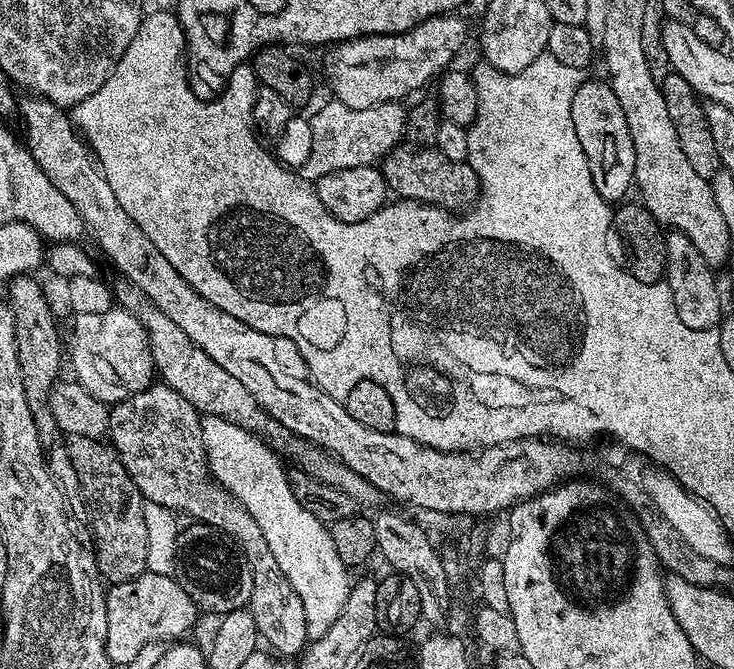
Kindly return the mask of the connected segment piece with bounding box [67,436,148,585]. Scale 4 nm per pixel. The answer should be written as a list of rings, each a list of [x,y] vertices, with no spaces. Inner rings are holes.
[[[85,436],[71,437],[67,446],[70,462],[74,462],[74,470],[78,470],[83,495],[92,499],[92,532],[96,535],[94,551],[100,575],[109,585],[130,582],[148,571],[144,496],[138,486],[134,486],[134,478],[130,478],[126,466],[122,466],[115,448]]]

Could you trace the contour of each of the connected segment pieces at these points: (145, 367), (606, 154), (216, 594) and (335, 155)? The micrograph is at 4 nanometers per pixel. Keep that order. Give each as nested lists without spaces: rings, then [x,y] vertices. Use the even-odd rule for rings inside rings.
[[[114,306],[106,314],[75,314],[72,319],[72,333],[66,336],[66,360],[72,363],[71,375],[76,383],[87,392],[94,394],[106,406],[125,400],[128,396],[146,390],[153,383],[152,351],[148,345],[148,335],[135,311]]]
[[[588,78],[578,86],[570,114],[574,122],[574,134],[578,134],[578,142],[582,142],[582,154],[586,154],[586,162],[590,162],[594,190],[598,190],[604,200],[620,202],[634,188],[634,142],[630,138],[626,114],[622,114],[622,106],[618,106],[618,94],[614,94],[611,83],[601,80]]]
[[[192,522],[181,527],[176,535],[176,571],[174,579],[190,594],[190,598],[196,604],[197,609],[215,614],[233,612],[239,608],[247,608],[250,602],[250,590],[254,590],[254,574],[250,574],[250,566],[240,549],[233,544],[232,539],[224,532],[219,532],[211,524]]]
[[[338,99],[329,101],[309,119],[313,134],[312,152],[298,169],[298,174],[309,182],[317,182],[324,175],[343,169],[375,165],[401,143],[400,138],[408,124],[405,107],[398,102],[354,110]]]

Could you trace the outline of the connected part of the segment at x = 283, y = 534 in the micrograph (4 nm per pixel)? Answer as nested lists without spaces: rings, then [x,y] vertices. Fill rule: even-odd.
[[[205,415],[200,425],[212,477],[227,492],[244,501],[246,510],[250,510],[258,526],[262,526],[262,534],[266,542],[270,542],[270,550],[278,561],[278,570],[286,574],[290,586],[294,586],[302,598],[309,637],[326,634],[334,618],[342,614],[342,606],[346,606],[346,598],[354,583],[353,577],[348,577],[349,565],[338,558],[329,525],[314,518],[314,514],[294,498],[294,490],[288,485],[286,464],[256,433],[248,432],[223,416]]]

